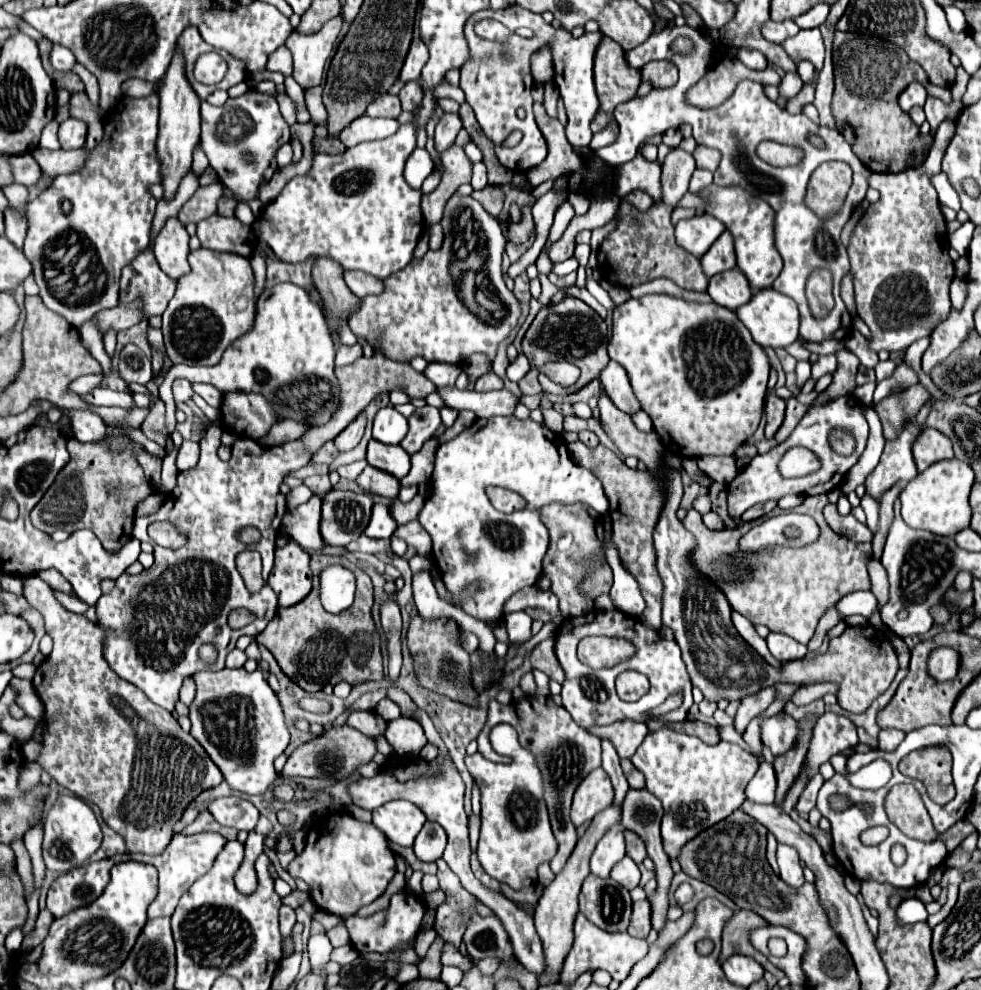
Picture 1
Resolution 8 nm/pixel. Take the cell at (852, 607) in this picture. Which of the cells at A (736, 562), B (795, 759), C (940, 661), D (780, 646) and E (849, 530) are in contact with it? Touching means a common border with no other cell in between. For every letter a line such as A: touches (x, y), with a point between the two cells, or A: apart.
A: touches (852, 592)
B: apart
C: apart
D: apart
E: apart

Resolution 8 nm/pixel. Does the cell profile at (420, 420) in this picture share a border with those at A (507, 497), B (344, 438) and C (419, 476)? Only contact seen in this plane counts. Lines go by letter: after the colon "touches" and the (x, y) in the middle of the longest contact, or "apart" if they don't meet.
A: apart
B: apart
C: touches (422, 445)

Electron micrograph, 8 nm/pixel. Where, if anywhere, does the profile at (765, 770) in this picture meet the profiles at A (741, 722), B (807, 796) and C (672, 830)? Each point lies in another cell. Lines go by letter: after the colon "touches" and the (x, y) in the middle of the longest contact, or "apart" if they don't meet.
A: apart
B: apart
C: touches (749, 781)

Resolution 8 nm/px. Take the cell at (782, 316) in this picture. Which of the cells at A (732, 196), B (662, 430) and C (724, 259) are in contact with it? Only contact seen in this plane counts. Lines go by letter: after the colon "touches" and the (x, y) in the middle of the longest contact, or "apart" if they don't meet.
A: touches (762, 289)
B: touches (748, 330)
C: apart

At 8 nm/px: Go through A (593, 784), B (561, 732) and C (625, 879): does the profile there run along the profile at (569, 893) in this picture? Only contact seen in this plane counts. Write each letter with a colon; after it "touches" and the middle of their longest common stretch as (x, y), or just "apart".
A: touches (600, 810)
B: touches (569, 857)
C: apart

